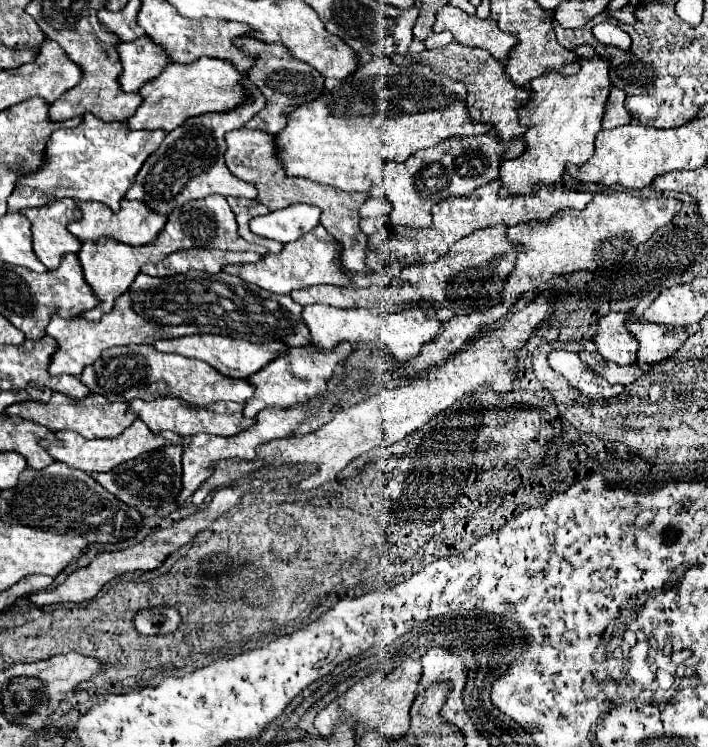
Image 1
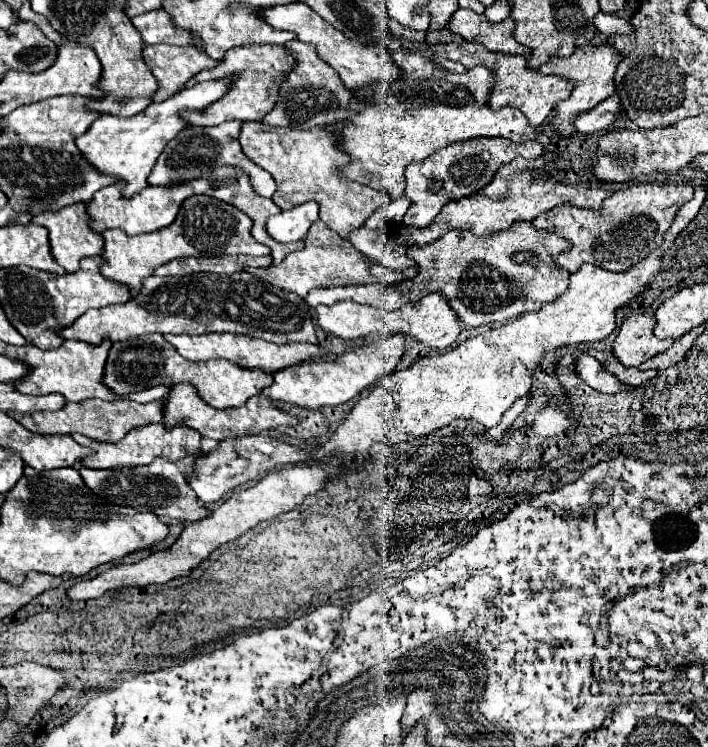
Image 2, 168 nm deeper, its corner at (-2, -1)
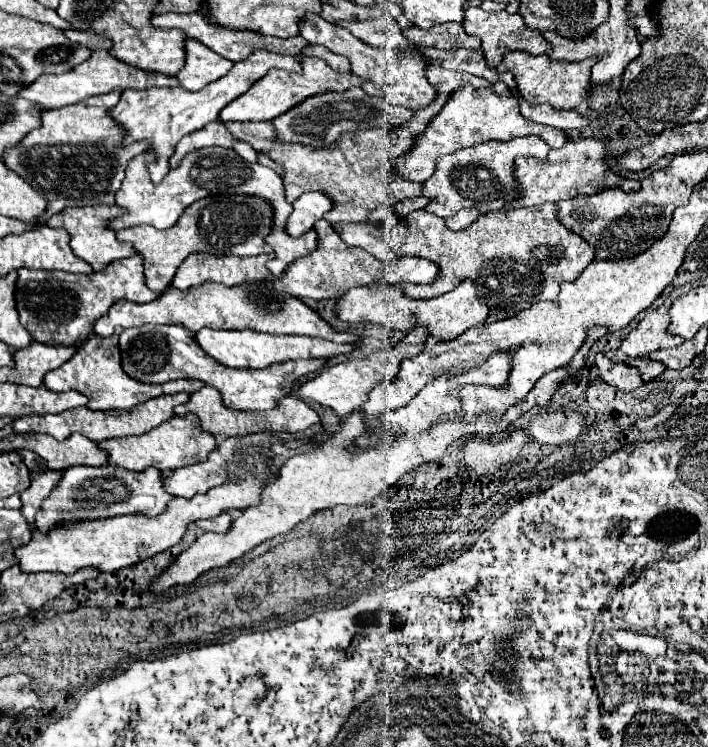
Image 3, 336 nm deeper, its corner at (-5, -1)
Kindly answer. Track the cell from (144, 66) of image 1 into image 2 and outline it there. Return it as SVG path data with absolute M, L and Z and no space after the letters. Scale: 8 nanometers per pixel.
M147 45L143 49L143 61L159 83L159 89L151 95L155 103L175 95L185 81L203 69L211 69L217 61L209 59L197 47L173 47L173 45Z

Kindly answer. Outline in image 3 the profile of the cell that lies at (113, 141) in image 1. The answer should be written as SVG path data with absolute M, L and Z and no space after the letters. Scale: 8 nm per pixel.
M256 51L252 57L246 57L244 61L234 63L228 75L214 81L212 85L206 85L200 91L188 91L180 87L156 87L156 89L142 89L142 91L124 91L118 101L118 105L110 111L112 117L128 131L126 143L146 139L152 143L152 151L158 155L158 161L148 165L150 177L154 183L160 183L164 175L170 171L170 157L178 145L178 141L194 133L208 123L216 121L220 117L220 111L234 99L238 99L242 93L246 93L260 77L264 77L270 69L284 69L284 71L300 71L302 65L298 57L286 57L270 51Z

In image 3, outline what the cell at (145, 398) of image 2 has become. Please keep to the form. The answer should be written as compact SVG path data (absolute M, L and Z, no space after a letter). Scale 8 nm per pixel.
M118 335L112 337L88 337L80 349L80 353L76 353L70 361L66 361L62 367L58 367L56 371L46 373L44 377L44 387L50 391L80 391L88 397L88 407L90 409L100 409L100 411L108 411L108 409L130 409L136 403L148 401L152 397L160 397L160 395L172 395L172 393L194 393L196 389L204 387L204 381L196 381L196 379L176 379L176 381L168 381L164 385L148 385L148 383L140 383L140 381L132 381L132 377L128 377L120 365L120 349L118 349Z

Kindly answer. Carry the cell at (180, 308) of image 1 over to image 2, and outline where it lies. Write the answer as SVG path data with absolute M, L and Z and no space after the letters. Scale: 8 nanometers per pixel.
M247 271L233 275L195 273L191 277L151 275L143 281L143 289L135 299L103 309L89 309L73 325L57 331L63 339L77 339L89 345L99 345L103 339L117 343L149 333L241 333L271 343L317 343L309 305L295 293L277 289Z

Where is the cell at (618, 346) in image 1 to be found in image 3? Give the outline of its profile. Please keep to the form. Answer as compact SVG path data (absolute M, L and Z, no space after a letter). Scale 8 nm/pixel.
M648 311L646 317L626 335L620 349L628 357L644 357L650 355L652 351L680 345L684 339L670 335L668 325L670 325L668 315L660 315L658 311Z

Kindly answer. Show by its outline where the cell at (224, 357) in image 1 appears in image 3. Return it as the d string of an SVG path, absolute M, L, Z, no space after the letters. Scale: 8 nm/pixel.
M200 329L196 333L196 341L200 347L214 357L218 363L226 367L236 369L262 369L272 363L284 363L292 359L330 359L336 355L346 355L354 351L354 345L338 345L332 341L324 341L320 337L304 337L304 335L266 335L256 333L252 329L240 329L240 331L212 331L212 329Z

